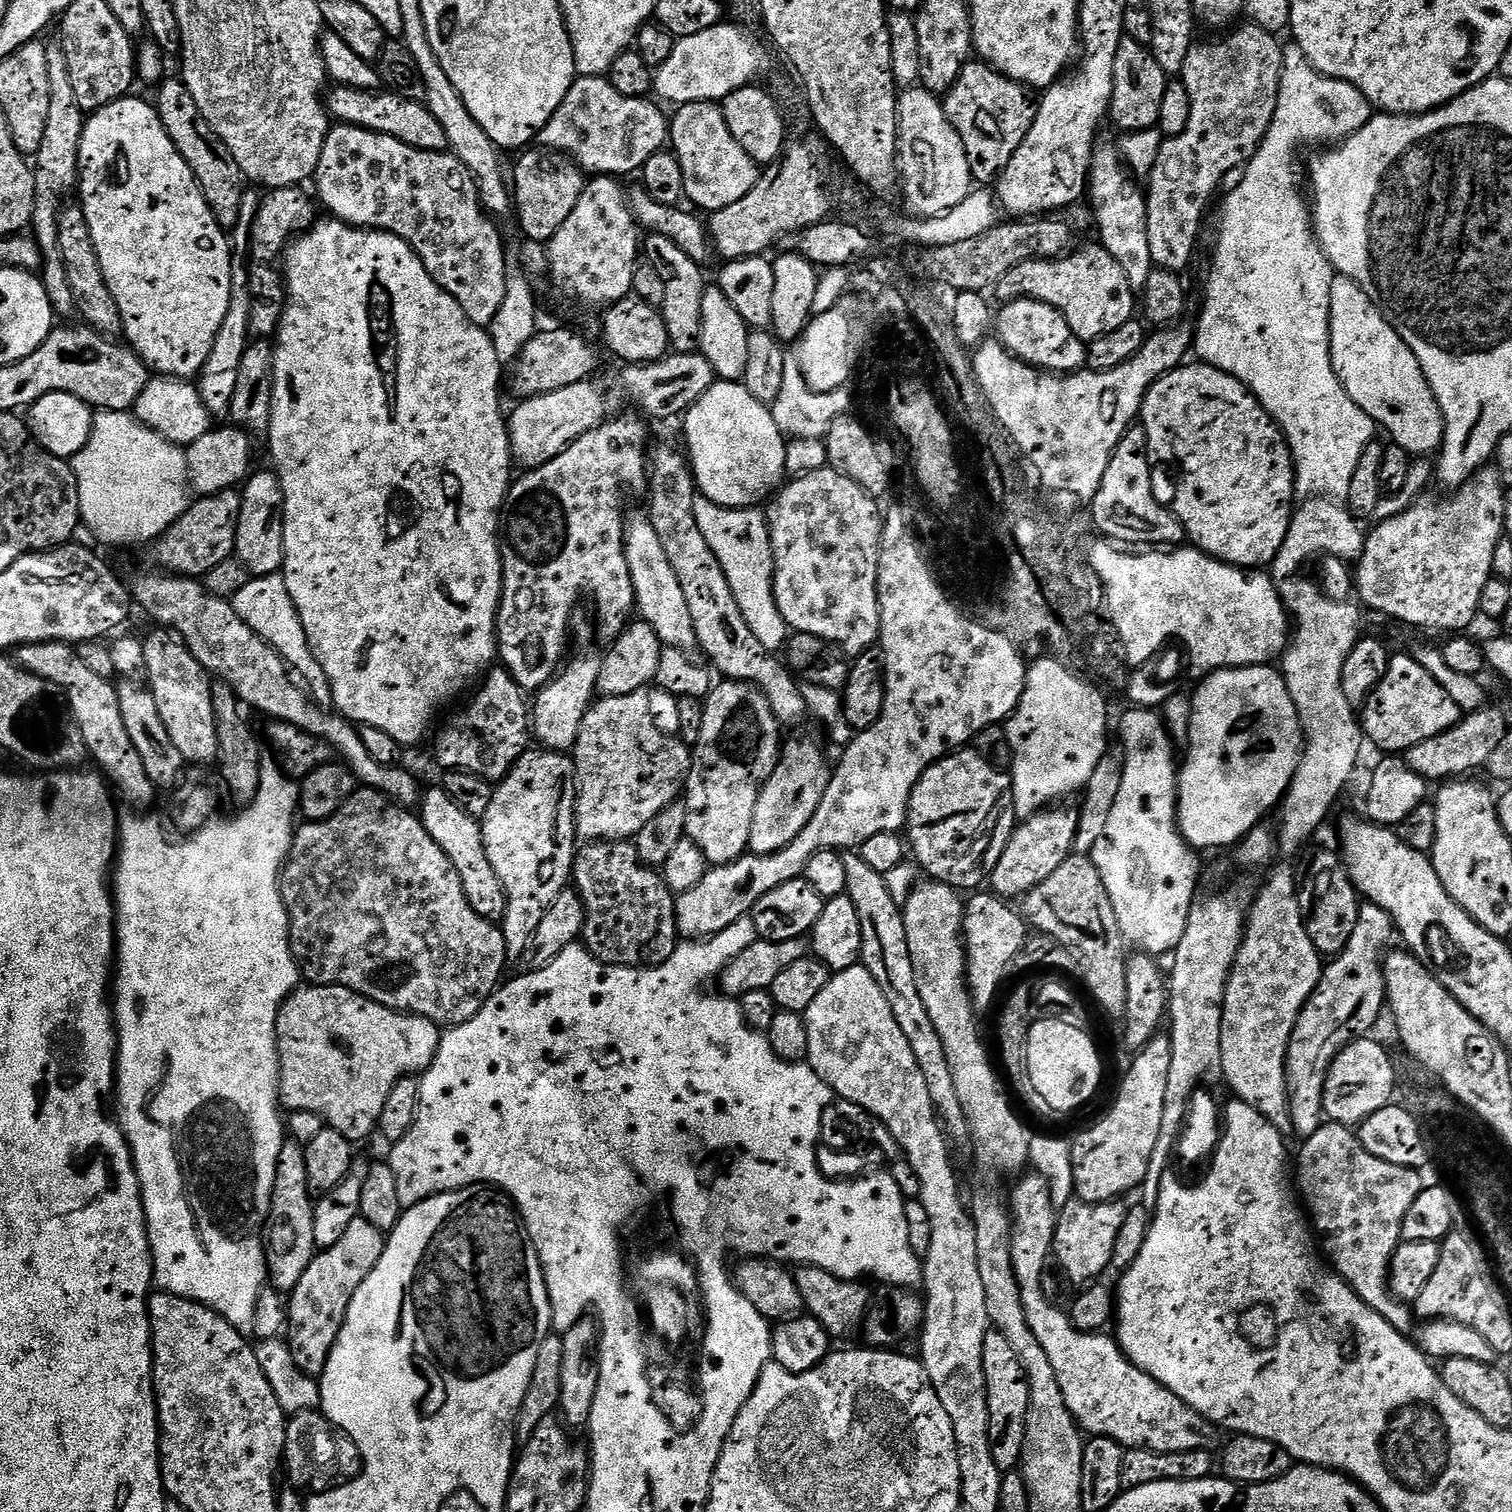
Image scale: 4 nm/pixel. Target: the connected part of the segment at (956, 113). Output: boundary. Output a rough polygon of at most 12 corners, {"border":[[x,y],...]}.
{"border":[[969,62],[944,113],[977,185],[995,185],[1037,105]]}

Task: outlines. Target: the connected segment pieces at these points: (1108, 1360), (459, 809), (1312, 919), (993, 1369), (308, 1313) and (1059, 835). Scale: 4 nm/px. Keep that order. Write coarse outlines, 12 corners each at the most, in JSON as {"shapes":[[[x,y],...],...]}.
{"shapes":[[[1046,1178],[1010,1196],[1026,1322],[1089,1437],[1215,1449],[1217,1425],[1111,1335],[1046,1300],[1058,1209]],[[436,786],[425,830],[462,878],[470,906],[503,921],[508,895],[477,817]],[[1318,853],[1298,888],[1316,951],[1335,958],[1362,903],[1345,861]],[[1006,1334],[982,1352],[990,1454],[1001,1473],[1024,1452],[1028,1375]],[[357,1218],[287,1297],[294,1362],[318,1378],[384,1253]],[[1049,807],[1017,823],[990,877],[1027,896],[1073,855],[1080,814]]]}

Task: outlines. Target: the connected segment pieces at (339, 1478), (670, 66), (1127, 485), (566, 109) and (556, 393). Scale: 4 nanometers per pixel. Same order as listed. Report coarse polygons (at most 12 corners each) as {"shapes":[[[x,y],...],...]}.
{"shapes":[[[319,1410],[288,1420],[283,1467],[304,1494],[357,1475],[356,1443]],[[735,23],[679,37],[655,69],[672,106],[723,102],[764,68]],[[1143,427],[1128,428],[1090,501],[1101,537],[1180,546]],[[577,76],[540,131],[585,174],[639,173],[669,143],[652,98]],[[591,379],[507,413],[512,459],[542,467],[609,415]]]}

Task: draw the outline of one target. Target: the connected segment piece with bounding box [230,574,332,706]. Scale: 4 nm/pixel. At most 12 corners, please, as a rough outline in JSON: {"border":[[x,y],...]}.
{"border":[[283,575],[249,579],[230,603],[307,685],[332,699]]}

